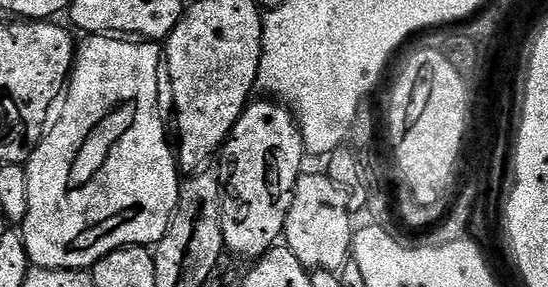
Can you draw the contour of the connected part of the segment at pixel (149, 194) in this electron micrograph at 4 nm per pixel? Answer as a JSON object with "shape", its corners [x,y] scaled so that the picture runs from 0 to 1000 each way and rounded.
{"shape":[[[162,122],[155,146],[137,171],[133,237],[126,261],[122,307],[115,328],[115,362],[109,369],[111,411],[88,453],[68,502],[64,530],[46,564],[49,610],[49,749],[36,784],[42,815],[46,882],[53,892],[53,920],[64,937],[139,937],[142,944],[168,941],[170,923],[188,889],[203,889],[203,875],[228,868],[235,854],[285,857],[288,840],[308,798],[316,770],[316,739],[323,728],[323,697],[330,676],[332,620],[327,606],[327,561],[319,544],[312,477],[301,467],[301,422],[294,411],[294,338],[297,352],[297,171],[292,153],[263,136],[223,136],[214,122]]]}

